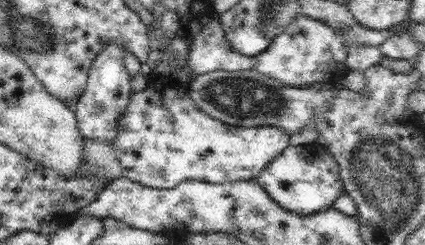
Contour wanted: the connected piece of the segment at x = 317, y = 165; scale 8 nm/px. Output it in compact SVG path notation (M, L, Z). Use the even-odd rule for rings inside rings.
M319 141L289 145L259 173L257 181L277 204L301 216L333 207L337 196L346 193L337 159Z

